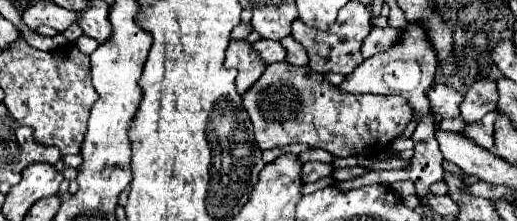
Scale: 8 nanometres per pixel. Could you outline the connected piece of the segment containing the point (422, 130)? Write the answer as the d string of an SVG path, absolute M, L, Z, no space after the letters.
M433 116L423 118L411 136L415 142L415 154L409 162L409 170L405 170L405 168L403 170L389 170L389 172L375 170L373 172L375 184L381 184L381 182L393 184L393 176L405 176L407 180L411 180L415 184L417 196L427 198L429 186L443 178L443 168L441 168L443 154L439 150L437 140L435 140L435 128L437 126L435 126Z

